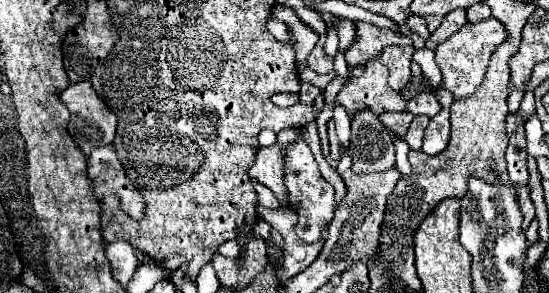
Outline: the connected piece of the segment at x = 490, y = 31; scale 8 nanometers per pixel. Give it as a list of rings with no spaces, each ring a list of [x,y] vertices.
[[[488,17],[480,23],[466,23],[458,33],[454,33],[450,39],[446,39],[436,47],[436,65],[442,71],[440,87],[448,89],[456,101],[474,95],[474,89],[478,89],[478,85],[482,83],[494,47],[498,47],[498,43],[504,41],[506,41],[506,27],[502,27],[502,23],[498,23],[498,19],[494,17]]]

